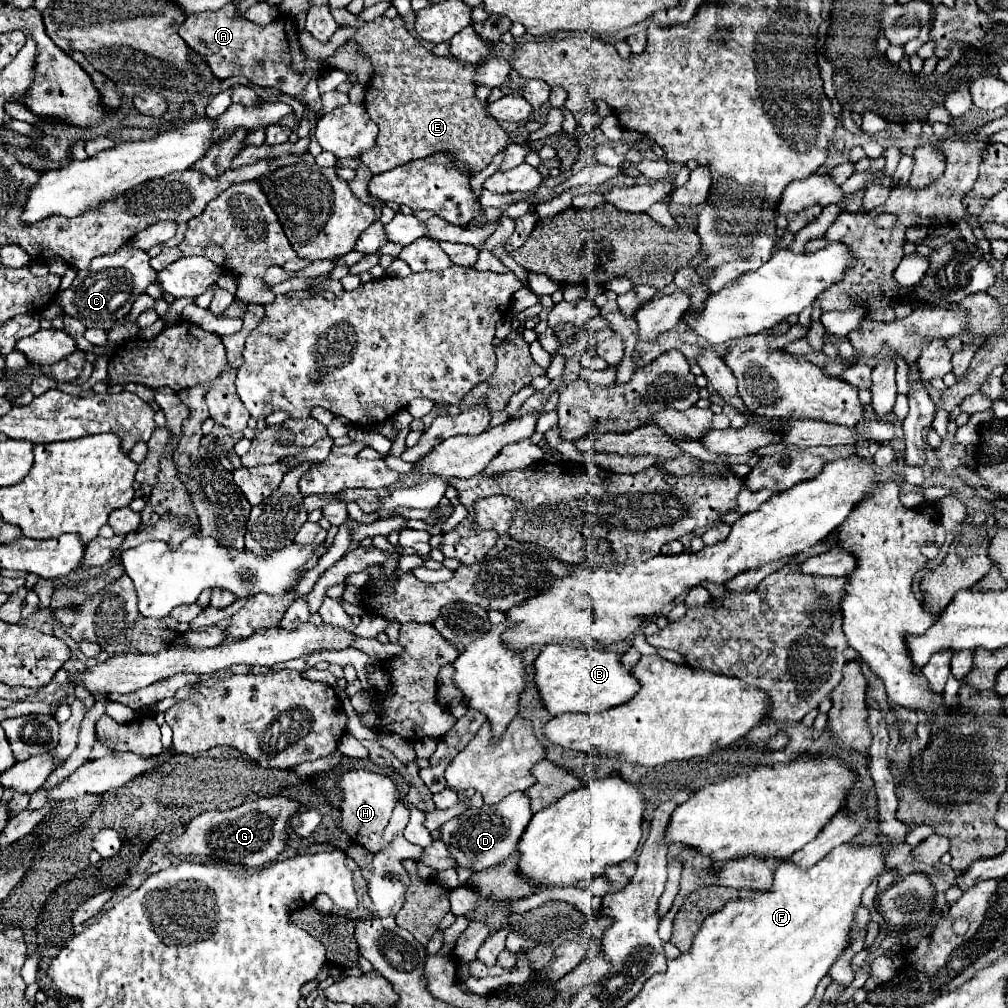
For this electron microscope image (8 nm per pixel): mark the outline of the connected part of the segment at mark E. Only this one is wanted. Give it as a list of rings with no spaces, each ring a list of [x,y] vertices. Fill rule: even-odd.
[[[377,17],[375,21],[359,25],[359,31],[353,37],[355,43],[363,47],[367,57],[373,61],[375,77],[369,83],[367,95],[365,95],[365,109],[373,123],[379,127],[377,141],[367,153],[361,153],[361,161],[371,169],[371,173],[385,173],[389,169],[395,169],[407,161],[423,159],[433,153],[449,151],[457,159],[457,167],[469,169],[471,173],[477,173],[485,169],[491,159],[507,147],[507,133],[497,125],[493,117],[487,117],[487,101],[479,101],[475,97],[477,85],[475,85],[475,69],[477,65],[461,63],[455,57],[437,57],[431,51],[427,51],[417,37],[413,37],[405,21],[401,17],[389,19],[389,17]]]

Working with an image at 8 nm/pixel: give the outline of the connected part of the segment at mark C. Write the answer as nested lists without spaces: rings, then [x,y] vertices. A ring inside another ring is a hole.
[[[131,243],[123,245],[113,255],[95,257],[91,265],[83,271],[77,271],[77,277],[69,289],[59,291],[57,301],[61,303],[65,315],[79,319],[85,327],[109,329],[119,319],[123,319],[135,299],[145,293],[145,289],[155,283],[155,269],[149,267],[149,253],[143,249],[135,249]]]

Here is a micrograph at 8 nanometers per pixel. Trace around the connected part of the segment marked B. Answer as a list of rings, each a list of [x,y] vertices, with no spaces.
[[[551,643],[545,645],[535,661],[535,683],[539,687],[543,705],[551,715],[561,713],[601,713],[631,701],[639,693],[639,681],[631,677],[621,663],[623,653],[611,649],[583,649],[573,645]]]

